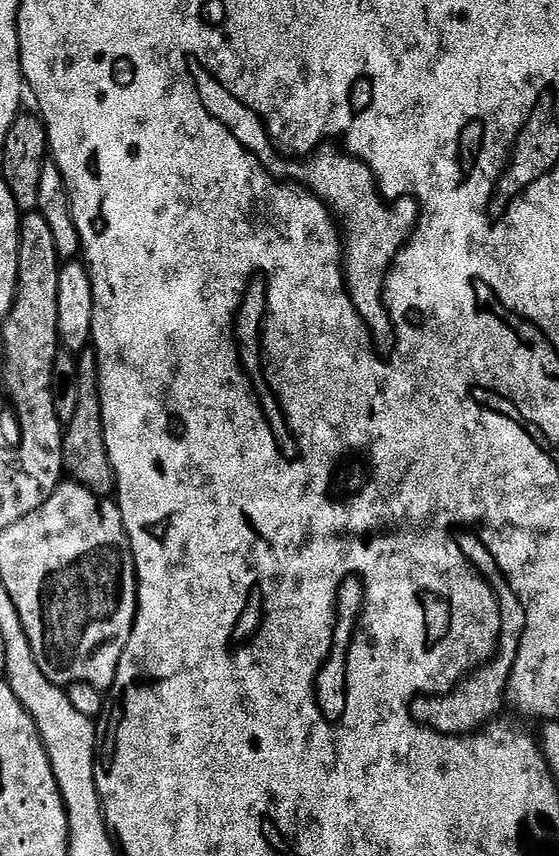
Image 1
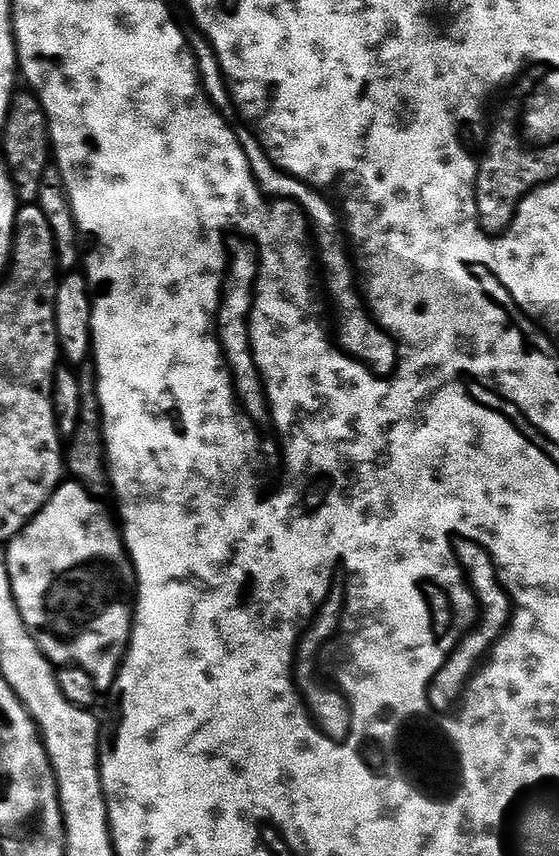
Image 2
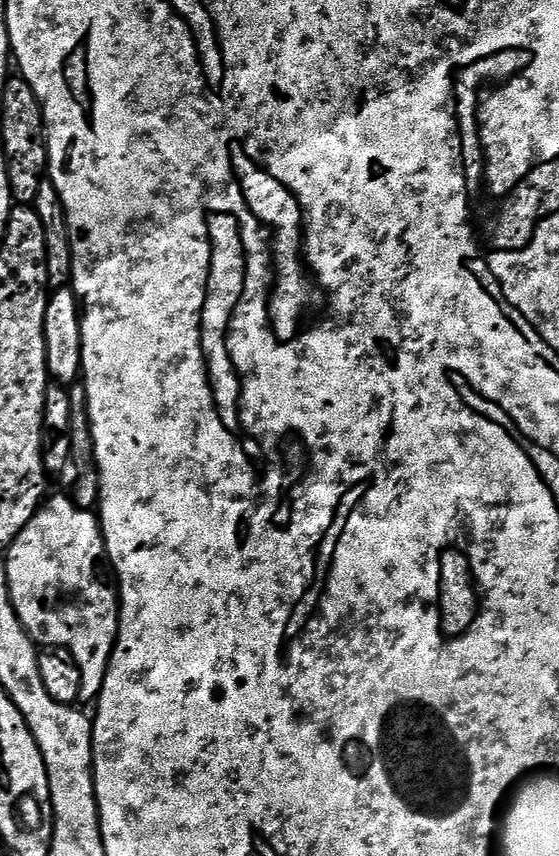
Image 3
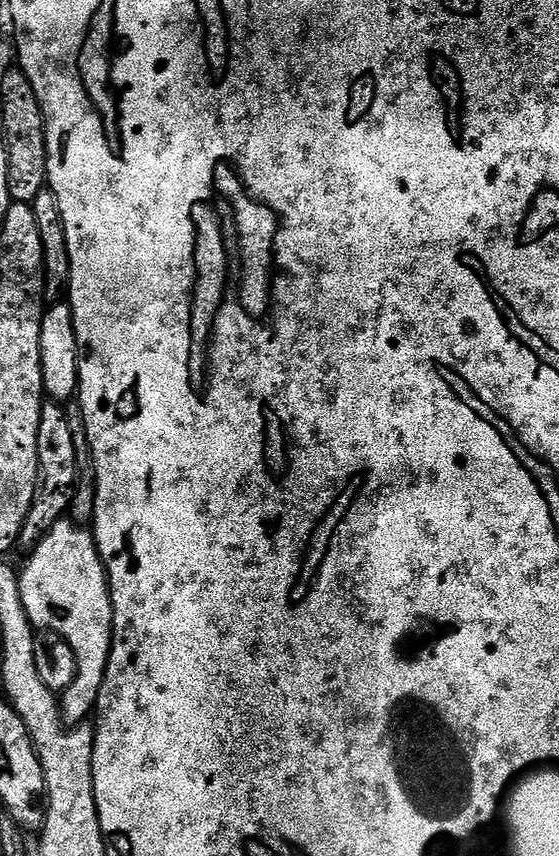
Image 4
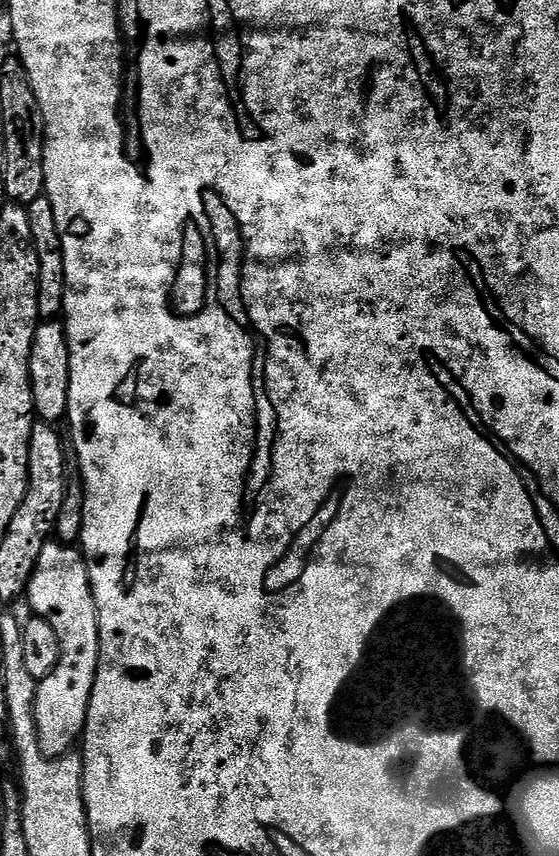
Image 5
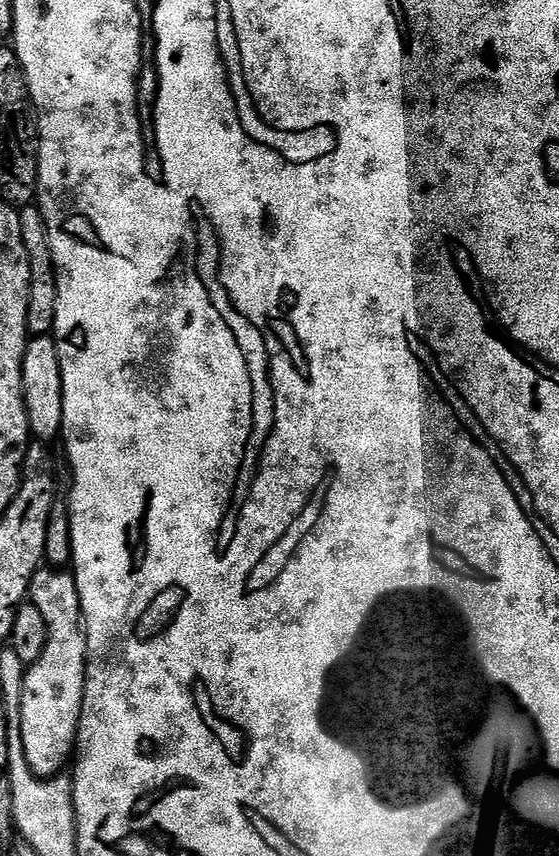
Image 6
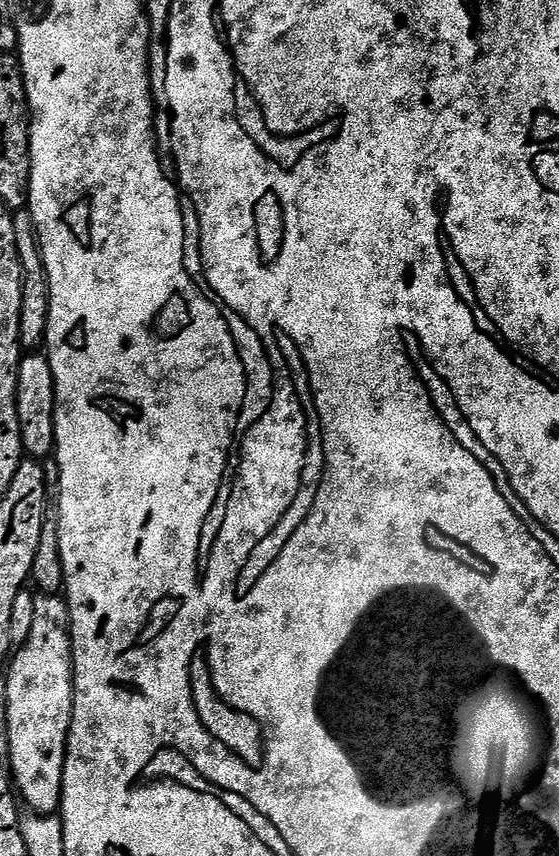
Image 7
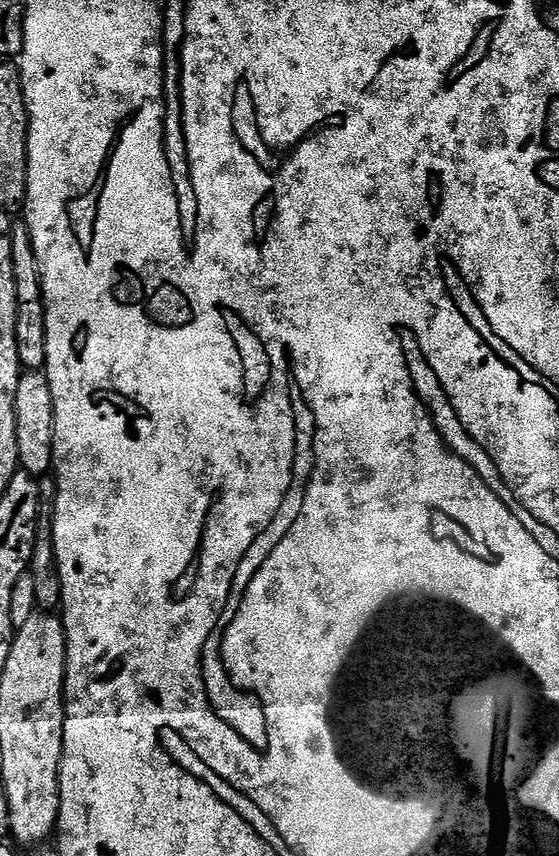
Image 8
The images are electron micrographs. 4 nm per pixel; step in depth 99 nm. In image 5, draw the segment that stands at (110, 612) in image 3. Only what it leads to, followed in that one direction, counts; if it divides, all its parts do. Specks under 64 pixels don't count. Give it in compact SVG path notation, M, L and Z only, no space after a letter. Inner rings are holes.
M64 542L45 544L28 580L27 600L35 615L41 616L46 622L50 622L50 626L54 626L54 634L58 634L60 643L58 666L54 666L52 673L36 686L34 714L38 742L47 756L67 756L73 751L72 743L75 740L77 743L84 735L88 703L94 690L94 678L100 657L98 614L83 551Z

